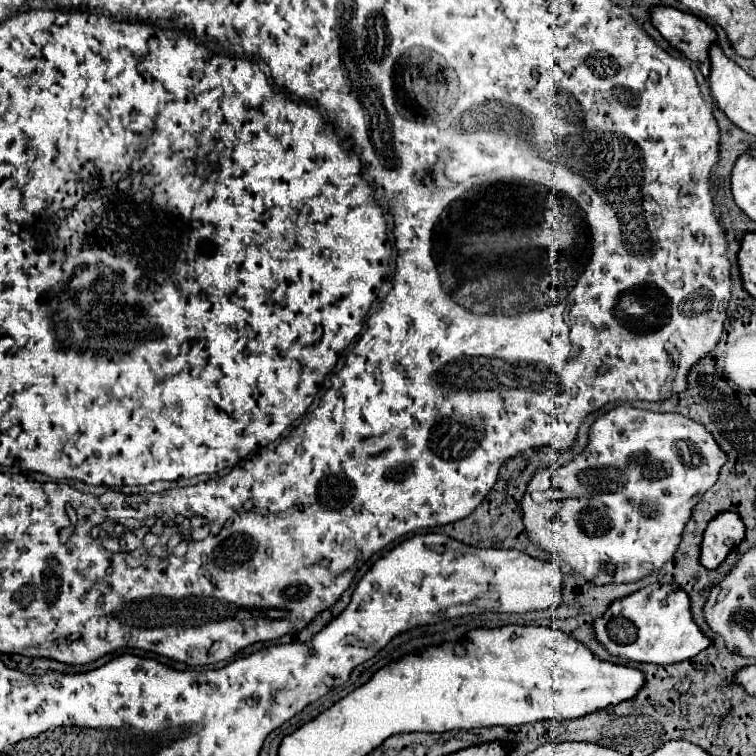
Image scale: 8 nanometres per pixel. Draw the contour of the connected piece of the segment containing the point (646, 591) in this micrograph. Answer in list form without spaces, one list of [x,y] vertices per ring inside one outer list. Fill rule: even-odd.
[[[649,584],[635,594],[615,600],[603,618],[597,618],[595,624],[597,640],[607,648],[609,654],[621,656],[633,662],[651,662],[651,664],[677,664],[697,656],[701,650],[709,648],[713,642],[701,632],[693,622],[689,594],[677,584]],[[625,618],[635,626],[635,640],[615,642],[609,636],[609,622]]]

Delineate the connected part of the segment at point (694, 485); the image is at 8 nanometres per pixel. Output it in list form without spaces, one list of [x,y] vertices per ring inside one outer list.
[[[623,404],[603,414],[591,426],[589,444],[583,454],[563,468],[537,470],[521,502],[523,524],[535,544],[555,552],[587,580],[595,584],[637,582],[675,556],[697,500],[717,482],[719,468],[725,460],[727,456],[721,452],[711,432],[691,418]]]

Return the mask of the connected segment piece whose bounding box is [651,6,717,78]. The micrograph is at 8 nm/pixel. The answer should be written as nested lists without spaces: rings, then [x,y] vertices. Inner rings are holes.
[[[669,6],[653,8],[651,22],[673,48],[677,48],[689,60],[697,62],[703,76],[709,78],[709,48],[717,42],[717,34],[709,24],[705,24],[701,18],[693,14]]]

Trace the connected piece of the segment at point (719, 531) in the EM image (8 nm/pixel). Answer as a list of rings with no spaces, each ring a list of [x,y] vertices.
[[[723,512],[713,518],[705,530],[701,546],[701,564],[705,568],[717,568],[727,554],[745,538],[745,524],[733,512]]]

